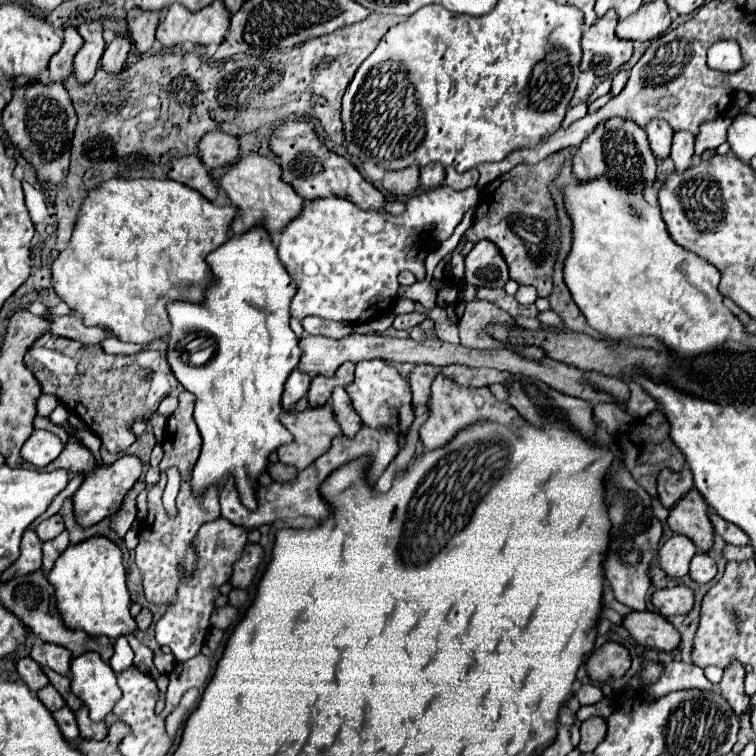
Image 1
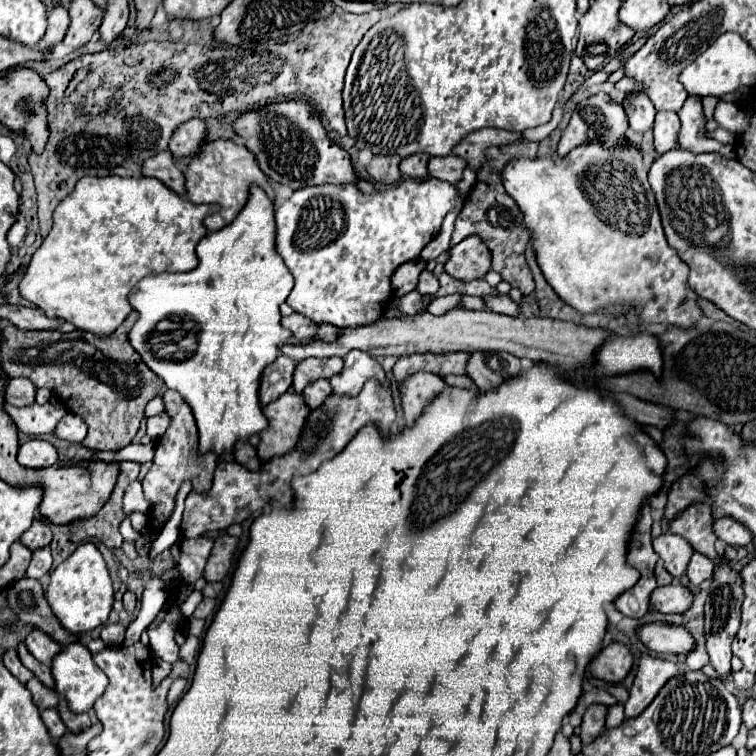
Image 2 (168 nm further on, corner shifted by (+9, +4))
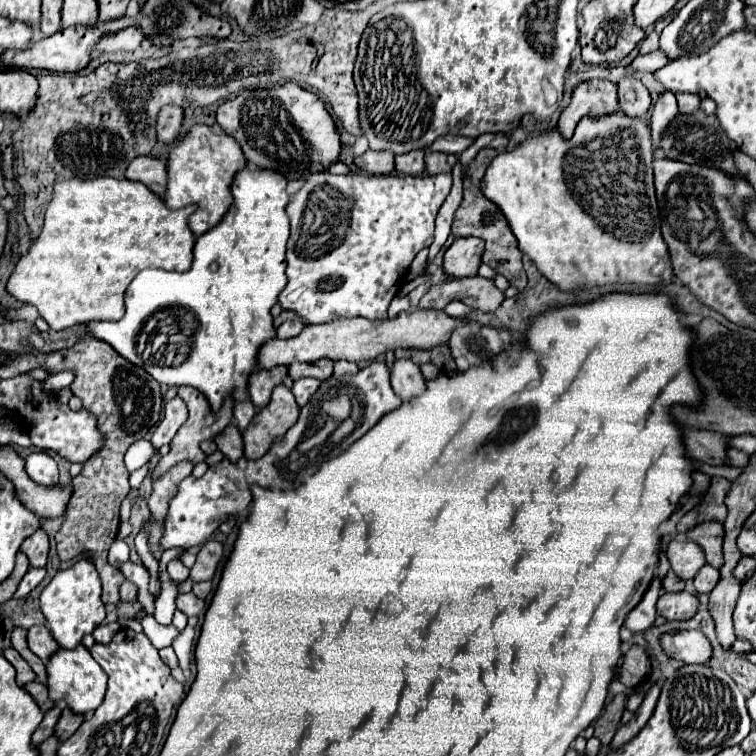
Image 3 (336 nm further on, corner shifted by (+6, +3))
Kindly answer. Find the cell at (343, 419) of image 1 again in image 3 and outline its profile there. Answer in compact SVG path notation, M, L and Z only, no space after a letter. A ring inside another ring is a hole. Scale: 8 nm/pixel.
M301 379L301 381L297 381L297 383L293 385L291 391L293 391L299 407L307 405L307 401L313 397L313 393L319 389L319 385L321 385L321 383L319 383L317 379Z

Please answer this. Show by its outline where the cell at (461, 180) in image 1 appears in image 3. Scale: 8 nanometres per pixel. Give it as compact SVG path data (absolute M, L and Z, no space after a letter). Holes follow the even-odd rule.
M427 151L425 153L425 169L429 175L439 175L439 173L451 173L453 165L457 163L457 155L447 155L447 153L435 153Z

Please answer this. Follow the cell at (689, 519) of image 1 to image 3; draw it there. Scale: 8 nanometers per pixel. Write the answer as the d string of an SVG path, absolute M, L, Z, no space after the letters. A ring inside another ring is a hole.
M705 521L701 525L695 525L693 529L687 531L687 539L701 545L709 565L717 569L723 565L723 553L721 553L723 525L719 521Z

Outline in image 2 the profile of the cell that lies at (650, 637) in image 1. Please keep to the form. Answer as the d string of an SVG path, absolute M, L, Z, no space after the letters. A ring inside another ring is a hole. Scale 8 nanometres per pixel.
M664 622L642 626L638 630L638 638L658 654L690 654L694 650L694 638L686 628Z

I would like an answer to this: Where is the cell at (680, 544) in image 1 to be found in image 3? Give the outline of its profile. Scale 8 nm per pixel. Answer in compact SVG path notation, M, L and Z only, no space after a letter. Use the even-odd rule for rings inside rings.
M677 539L669 541L667 557L671 561L671 569L683 581L693 579L695 573L705 565L703 549L693 541L677 541Z

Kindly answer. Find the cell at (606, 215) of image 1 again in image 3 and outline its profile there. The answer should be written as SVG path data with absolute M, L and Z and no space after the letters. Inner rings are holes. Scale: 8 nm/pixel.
M617 111L613 115L605 115L599 119L591 119L591 117L583 117L575 129L575 135L565 141L559 131L555 133L541 133L537 137L529 137L527 141L523 141L519 147L511 149L511 151L501 151L489 165L481 187L483 193L501 207L501 211L505 213L509 225L513 227L513 233L519 241L519 249L535 263L535 267L539 269L541 275L545 275L551 283L555 283L559 289L563 291L577 291L579 287L607 287L607 285L647 285L647 283L655 283L655 285L663 285L663 283L671 283L673 281L673 265L671 265L671 257L669 257L669 249L667 243L661 237L661 219L659 219L659 207L657 207L657 199L655 199L655 187L653 187L653 147L651 147L651 131L645 123L645 119L631 119L625 117L625 113Z

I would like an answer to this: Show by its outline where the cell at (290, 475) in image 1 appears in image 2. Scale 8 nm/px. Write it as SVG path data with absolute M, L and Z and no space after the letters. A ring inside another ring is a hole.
M238 440L238 444L234 446L234 460L248 470L260 468L260 460L256 456L256 450L246 440Z

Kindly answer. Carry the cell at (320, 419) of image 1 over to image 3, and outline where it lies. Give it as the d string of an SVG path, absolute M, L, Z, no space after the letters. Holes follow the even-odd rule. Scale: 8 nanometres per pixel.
M277 385L273 389L271 401L263 407L251 421L251 425L243 433L245 441L245 457L261 459L269 447L281 439L293 423L297 423L299 405L293 393L285 385Z

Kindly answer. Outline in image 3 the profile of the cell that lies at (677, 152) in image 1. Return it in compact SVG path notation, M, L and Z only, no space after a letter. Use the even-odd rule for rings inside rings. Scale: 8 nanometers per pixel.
M665 91L659 95L659 99L653 105L653 117L651 117L651 135L653 135L653 143L659 145L661 137L665 133L665 129L669 127L669 123L679 115L679 107L675 101L675 95Z

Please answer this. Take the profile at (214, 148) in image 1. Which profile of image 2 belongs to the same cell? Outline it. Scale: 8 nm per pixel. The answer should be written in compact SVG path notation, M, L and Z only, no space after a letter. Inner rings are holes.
M198 118L188 120L186 124L180 124L174 130L174 136L170 136L168 150L176 158L182 158L182 156L188 158L194 152L198 152L200 144L204 142L204 132L206 132L206 126L202 120L198 120Z

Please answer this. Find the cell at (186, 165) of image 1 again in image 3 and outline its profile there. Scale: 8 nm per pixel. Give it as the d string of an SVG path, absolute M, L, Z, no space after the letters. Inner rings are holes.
M151 155L135 157L135 161L127 167L125 177L145 183L149 189L153 189L153 193L163 197L167 191L167 161Z

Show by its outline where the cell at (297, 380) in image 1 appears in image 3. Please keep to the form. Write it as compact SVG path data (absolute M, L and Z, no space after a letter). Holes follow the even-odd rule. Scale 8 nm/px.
M285 365L273 367L273 369L257 369L249 377L249 397L253 405L265 407L269 403L271 391L285 381L289 375L289 369Z

